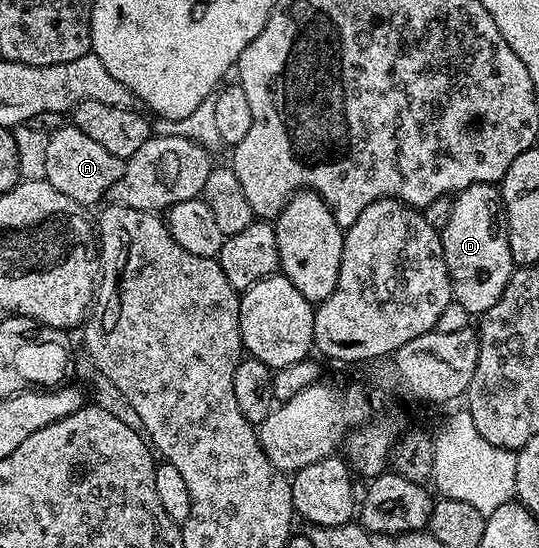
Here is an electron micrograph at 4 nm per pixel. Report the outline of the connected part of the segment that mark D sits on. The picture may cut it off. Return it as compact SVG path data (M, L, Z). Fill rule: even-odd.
M474 184L463 189L451 202L451 213L448 214L447 221L441 224L445 266L451 279L451 294L454 303L465 306L465 310L469 314L482 314L489 310L489 306L493 306L497 302L497 298L501 298L512 272L517 267L509 250L507 217L503 210L503 198L496 185Z

